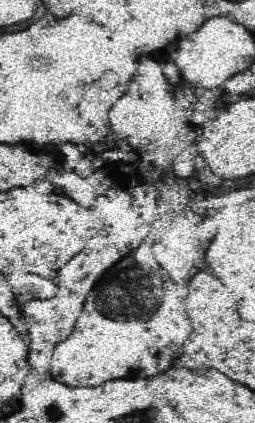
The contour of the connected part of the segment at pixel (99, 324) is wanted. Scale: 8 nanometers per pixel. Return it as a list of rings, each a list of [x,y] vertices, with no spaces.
[[[144,242],[134,252],[112,264],[112,268],[108,268],[94,284],[74,332],[54,346],[50,372],[56,380],[68,386],[100,386],[114,378],[138,378],[142,374],[154,376],[174,364],[174,360],[182,354],[182,346],[190,332],[192,322],[188,320],[186,312],[184,288],[172,282],[168,272],[164,272],[164,268],[156,264],[156,258],[152,256],[152,246]]]

